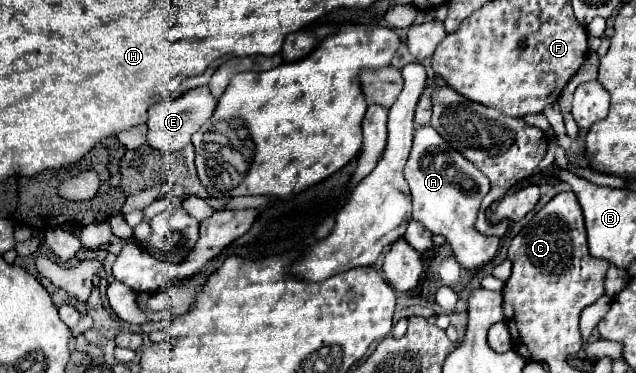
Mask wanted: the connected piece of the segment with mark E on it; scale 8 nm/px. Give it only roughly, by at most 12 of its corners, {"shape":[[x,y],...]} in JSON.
{"shape":[[208,86],[148,108],[148,144],[180,150],[212,116]]}

